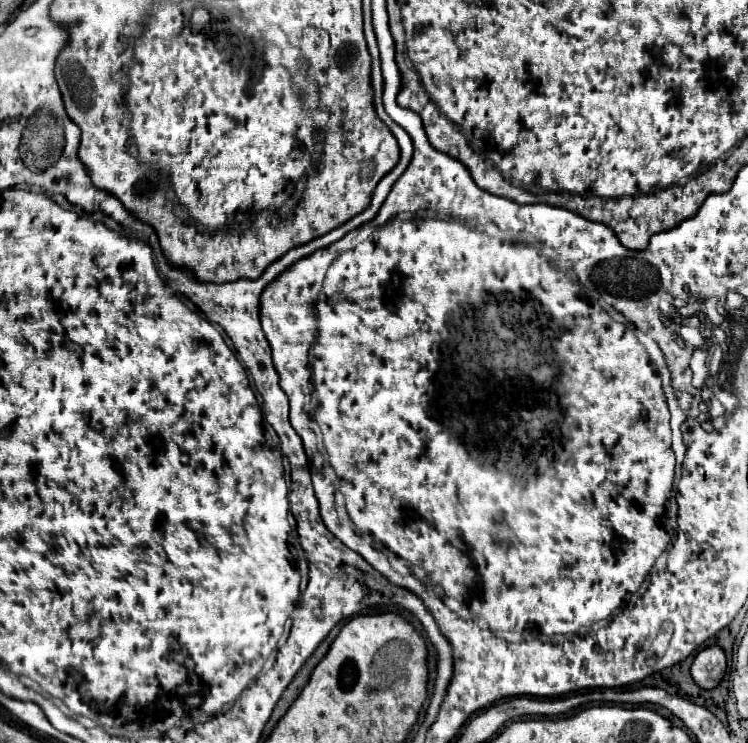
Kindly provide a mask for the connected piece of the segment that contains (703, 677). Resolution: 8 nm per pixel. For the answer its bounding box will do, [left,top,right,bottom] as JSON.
[691,645,727,689]

